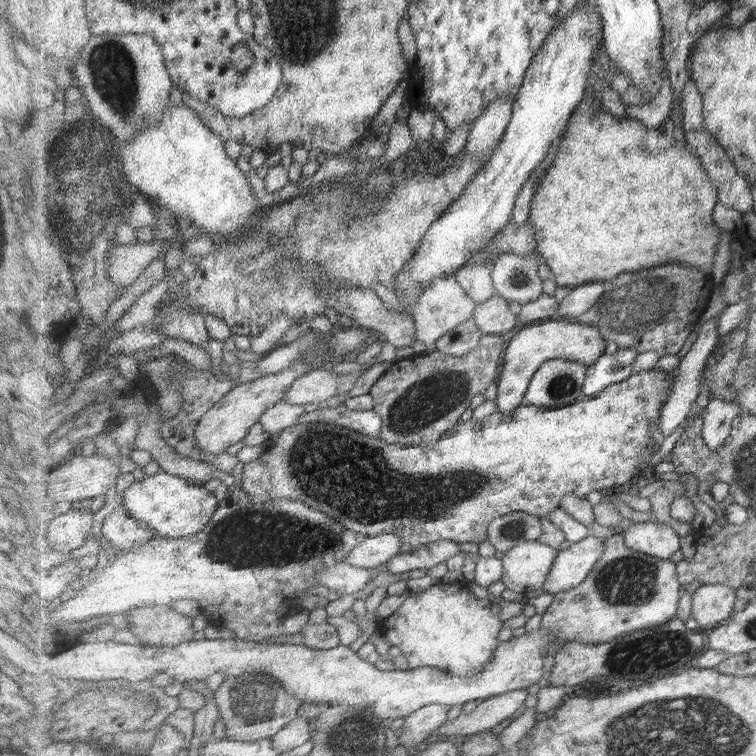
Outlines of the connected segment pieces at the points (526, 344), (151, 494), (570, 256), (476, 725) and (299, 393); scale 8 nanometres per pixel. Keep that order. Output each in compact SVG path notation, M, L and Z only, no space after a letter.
M553 318L527 324L510 339L506 346L502 372L496 383L499 390L495 399L498 410L503 414L511 414L525 404L526 392L537 369L548 360L567 359L581 361L587 366L592 365L604 355L606 339L600 328L581 323L579 320Z
M161 468L155 474L133 482L121 495L123 504L137 520L156 530L159 537L170 539L195 536L205 530L220 505L213 491L203 484L169 474Z
M595 94L586 96L573 113L566 132L562 136L556 157L541 178L530 206L529 219L534 230L536 250L546 260L548 268L556 278L557 286L575 288L581 286L581 284L593 282L593 280L607 282L607 280L614 280L623 272L637 272L637 270L643 270L643 268L653 268L653 266L661 266L661 264L669 264L669 262L693 265L699 267L701 272L709 275L711 268L713 268L713 262L715 262L717 244L721 240L722 233L721 229L717 227L714 216L717 204L720 202L719 190L713 183L713 179L709 177L709 173L705 171L701 157L697 157L697 154L687 144L683 123L668 119L659 128L647 128L639 120L622 119L605 111L595 101L595 97Z
M524 689L478 702L477 709L473 712L461 713L456 719L445 722L434 734L434 739L450 740L455 735L463 736L491 730L503 720L511 719L511 716L525 705L527 696L529 692Z
M322 366L296 380L286 392L284 400L292 405L313 404L313 402L321 404L340 394L337 384L339 375L331 371L329 366Z

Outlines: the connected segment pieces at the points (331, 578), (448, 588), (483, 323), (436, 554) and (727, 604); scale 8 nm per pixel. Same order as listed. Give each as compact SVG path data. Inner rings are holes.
M343 561L322 568L316 575L322 586L336 591L340 596L354 595L373 580L373 569L357 568Z
M441 583L425 591L414 593L401 605L401 608L389 618L382 620L384 636L392 646L397 646L406 657L408 669L434 667L455 677L473 677L493 661L493 654L500 646L499 632L503 628L503 620L491 612L491 598L477 598L468 583Z
M500 295L478 305L474 319L484 334L507 334L519 324L518 314L509 308L509 301Z
M436 540L414 548L411 552L399 553L385 564L386 572L401 574L409 570L429 570L446 563L449 558L457 556L460 552L462 552L460 542Z
M713 583L701 585L692 595L691 616L701 628L721 626L734 613L733 604L737 600L733 587Z

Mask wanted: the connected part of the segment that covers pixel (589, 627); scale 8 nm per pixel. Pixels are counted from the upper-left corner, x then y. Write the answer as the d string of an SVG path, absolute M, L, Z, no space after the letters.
M622 534L605 538L604 556L593 568L588 578L571 590L554 595L552 603L542 617L542 628L549 630L553 642L564 644L579 642L591 645L603 645L629 635L630 633L663 625L677 616L679 598L683 592L683 584L678 579L677 563L661 560L643 552L637 552L624 542Z

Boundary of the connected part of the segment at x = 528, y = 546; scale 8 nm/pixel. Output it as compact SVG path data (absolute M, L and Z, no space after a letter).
M537 541L516 544L502 558L504 575L502 582L512 592L541 590L555 564L558 551Z

